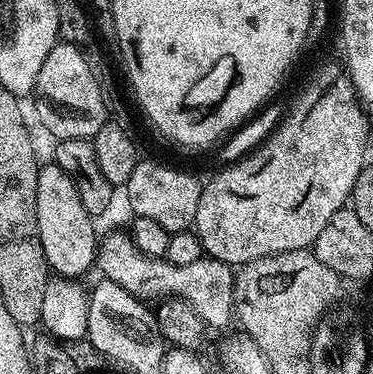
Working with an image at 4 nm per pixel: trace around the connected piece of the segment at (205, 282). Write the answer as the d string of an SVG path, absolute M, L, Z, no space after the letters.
M127 232L112 233L98 245L98 269L107 280L126 287L130 295L141 299L180 297L203 319L209 330L224 329L233 324L236 312L236 279L233 266L210 256L202 256L194 263L174 265L162 257L142 255Z

